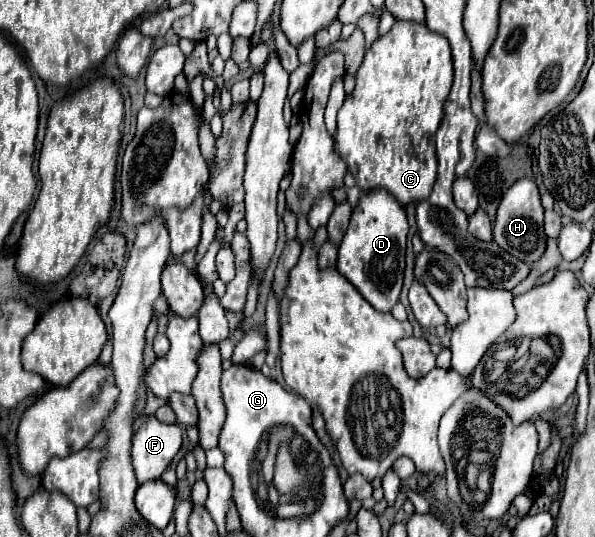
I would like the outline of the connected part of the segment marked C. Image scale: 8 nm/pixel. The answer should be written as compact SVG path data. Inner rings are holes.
M395 21L391 31L369 47L355 77L357 85L337 113L335 153L347 163L359 189L385 189L395 195L401 205L427 199L437 178L437 155L432 139L439 119L443 119L443 103L453 83L453 61L447 39L429 31L423 23Z

